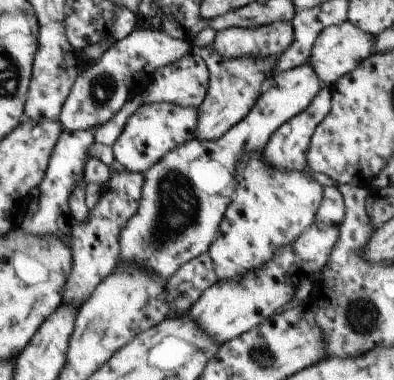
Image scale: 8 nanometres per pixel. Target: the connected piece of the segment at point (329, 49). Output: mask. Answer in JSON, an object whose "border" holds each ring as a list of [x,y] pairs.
{"border":[[[348,20],[324,28],[315,39],[308,62],[313,66],[322,86],[331,88],[344,74],[351,72],[360,62],[375,53],[372,35],[353,26]]]}

